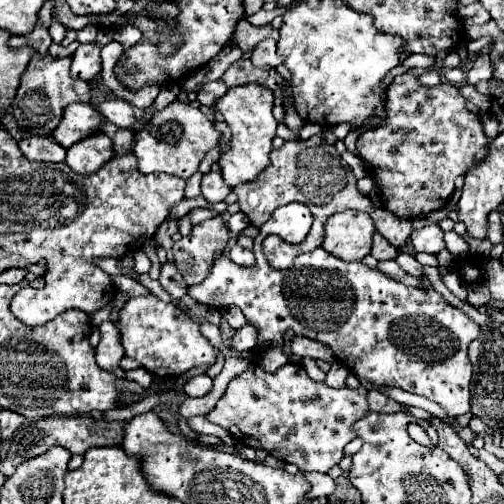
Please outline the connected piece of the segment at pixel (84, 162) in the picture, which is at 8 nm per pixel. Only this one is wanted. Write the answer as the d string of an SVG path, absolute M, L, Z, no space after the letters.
M95 132L67 148L65 162L79 174L93 174L99 166L103 166L103 162L111 160L111 156L111 140L103 132Z

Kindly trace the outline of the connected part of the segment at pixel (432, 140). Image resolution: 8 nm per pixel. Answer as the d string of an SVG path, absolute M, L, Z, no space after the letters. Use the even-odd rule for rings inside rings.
M405 72L389 84L385 124L363 132L357 140L357 152L373 170L383 208L407 220L445 208L455 190L455 178L465 174L467 164L483 158L487 142L481 120L467 110L459 86L451 82L423 86Z

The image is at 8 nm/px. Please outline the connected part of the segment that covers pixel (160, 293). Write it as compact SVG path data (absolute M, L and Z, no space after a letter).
M141 274L137 280L139 280L145 288L149 288L149 290L159 298L159 300L163 300L163 302L173 302L171 296L169 296L169 294L167 294L159 284L157 284L157 280L151 280L151 278L149 278L149 274Z

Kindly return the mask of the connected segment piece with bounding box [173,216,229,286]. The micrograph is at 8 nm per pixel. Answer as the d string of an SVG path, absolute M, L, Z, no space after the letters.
M215 216L197 224L191 236L185 236L173 244L175 266L189 286L203 282L215 256L225 250L227 240L229 230L223 226L221 216Z

